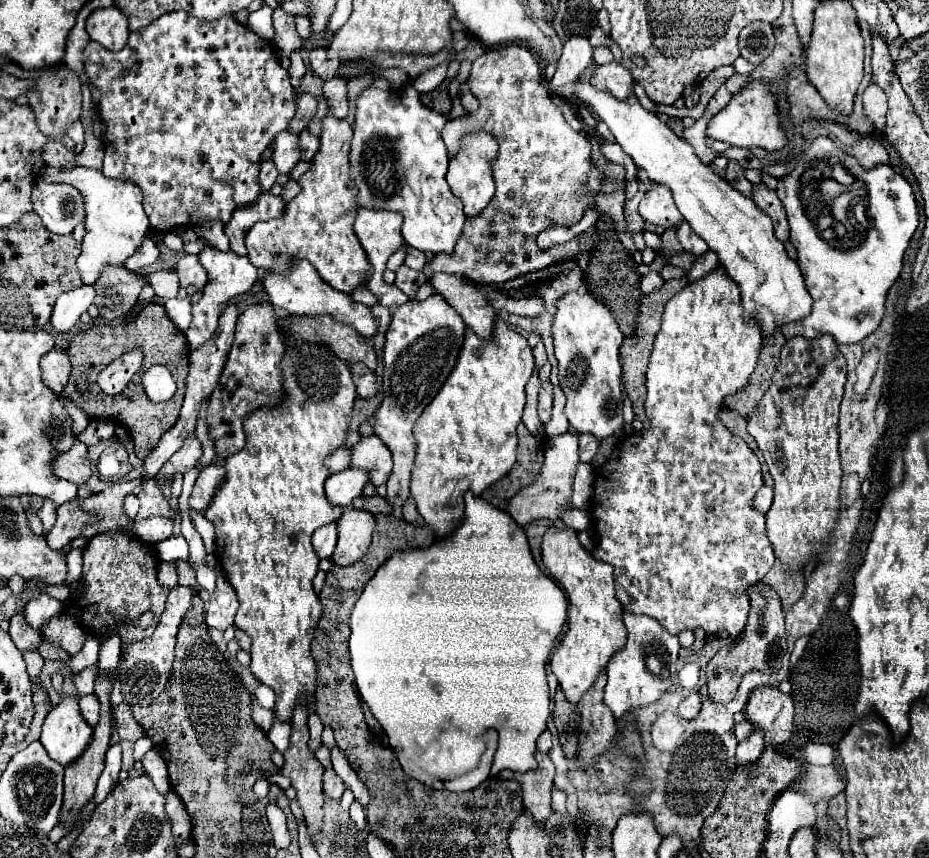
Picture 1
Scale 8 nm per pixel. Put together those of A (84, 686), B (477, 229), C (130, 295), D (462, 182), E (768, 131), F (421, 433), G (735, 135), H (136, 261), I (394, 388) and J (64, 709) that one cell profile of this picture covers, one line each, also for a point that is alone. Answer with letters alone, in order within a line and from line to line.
A
B
C
D
E G
F
H
I
J

